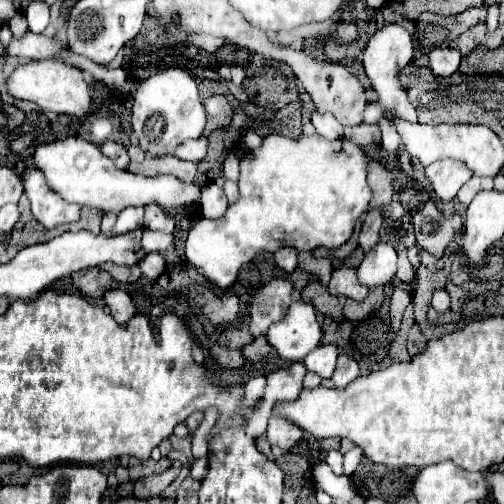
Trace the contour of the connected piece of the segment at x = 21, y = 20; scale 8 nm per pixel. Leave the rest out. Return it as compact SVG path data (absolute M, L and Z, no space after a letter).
M18 12L8 24L10 24L10 30L12 30L14 36L24 36L24 32L28 30L28 26L26 26L26 18L24 18L24 14L20 14L20 12Z

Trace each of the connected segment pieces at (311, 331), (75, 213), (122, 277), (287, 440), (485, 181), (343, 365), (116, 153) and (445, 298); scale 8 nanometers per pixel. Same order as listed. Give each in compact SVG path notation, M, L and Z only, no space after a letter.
M294 300L284 318L268 328L268 344L276 348L280 358L300 362L312 352L322 338L320 324L316 322L314 306L302 300Z
M28 168L22 174L22 182L24 192L32 204L32 214L42 226L56 228L60 224L76 222L80 218L80 206L68 204L60 196L56 196L56 192L48 188L44 174L38 168Z
M100 264L102 270L106 270L114 280L118 282L136 282L140 278L140 268L134 264L134 266L118 266L118 264Z
M282 416L270 418L270 424L268 424L270 444L280 446L282 450L290 450L302 438L304 438L304 432L296 428L296 424L292 424L290 420L282 420Z
M472 176L472 178L460 188L460 192L458 192L458 200L460 200L462 204L468 206L468 204L472 202L472 198L474 198L480 190L492 190L493 187L493 178L478 178L478 176Z
M340 354L338 356L338 364L336 364L336 370L332 374L332 380L336 384L336 388L346 388L354 378L358 378L360 374L360 368L358 368L358 362L350 356L344 356Z
M108 140L108 142L104 142L100 148L102 148L104 156L108 156L118 168L126 168L126 166L128 166L130 158L128 158L128 152L126 152L126 148L124 148L122 144Z
M436 290L432 296L432 308L436 312L446 312L450 308L450 296L446 290Z

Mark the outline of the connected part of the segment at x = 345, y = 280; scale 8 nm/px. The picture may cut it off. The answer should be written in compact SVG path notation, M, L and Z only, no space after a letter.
M342 266L332 272L332 280L328 284L328 290L332 296L346 296L352 300L364 300L368 296L368 288L364 288L358 278L356 270Z

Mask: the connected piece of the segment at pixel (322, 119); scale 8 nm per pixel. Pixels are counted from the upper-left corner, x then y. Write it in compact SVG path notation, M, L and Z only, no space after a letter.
M314 111L311 116L311 122L316 129L316 132L322 134L324 138L334 140L334 138L341 138L343 135L343 126L338 124L338 120L336 120L332 114L322 114L318 111Z

